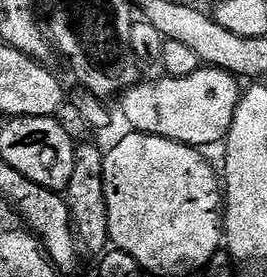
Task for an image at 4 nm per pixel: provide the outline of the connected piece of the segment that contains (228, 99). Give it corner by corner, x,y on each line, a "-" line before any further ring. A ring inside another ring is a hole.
201,65
195,73
187,73
187,77
160,78
150,83
139,81
120,96
121,111
134,132
167,137
198,149
220,144
229,136
231,121
235,121
235,109
241,104
243,94
238,76

